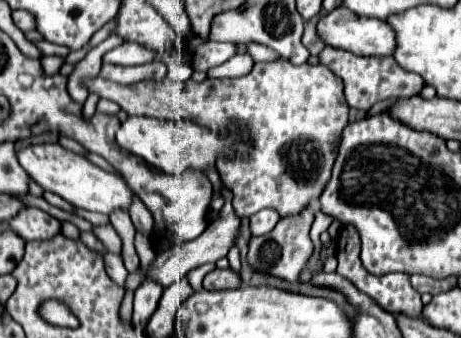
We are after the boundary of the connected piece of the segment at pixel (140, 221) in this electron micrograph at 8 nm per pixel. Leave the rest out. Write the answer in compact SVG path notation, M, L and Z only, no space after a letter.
M133 196L132 204L129 209L130 218L134 224L136 231L145 235L151 235L154 228L154 220L149 210L141 202L141 200Z

